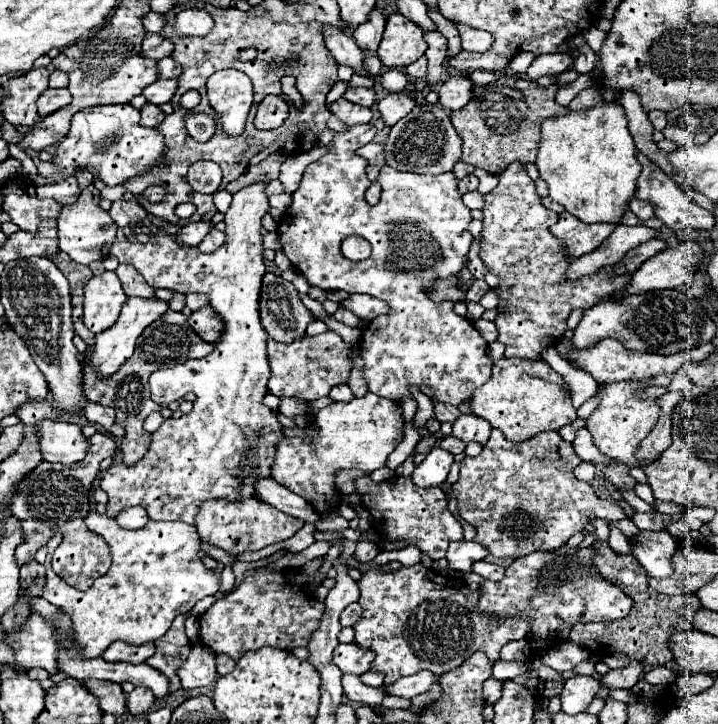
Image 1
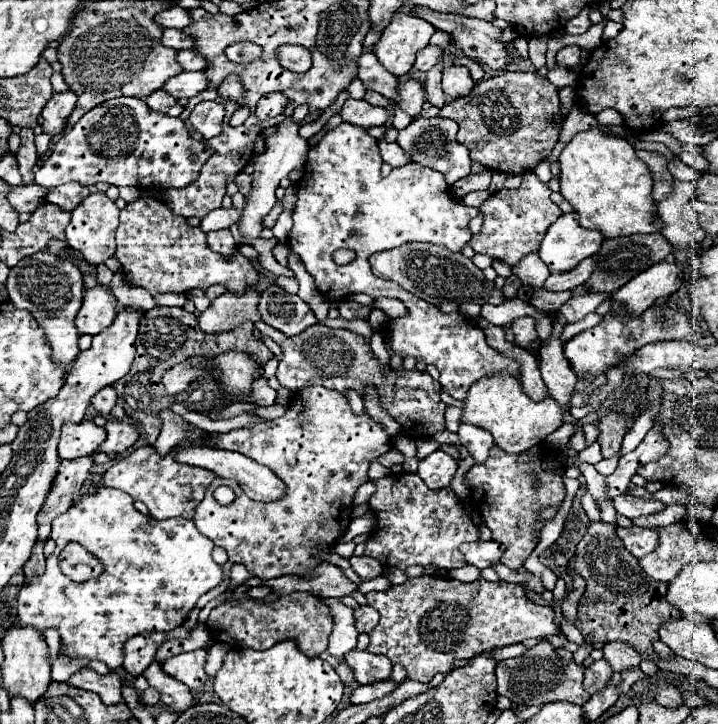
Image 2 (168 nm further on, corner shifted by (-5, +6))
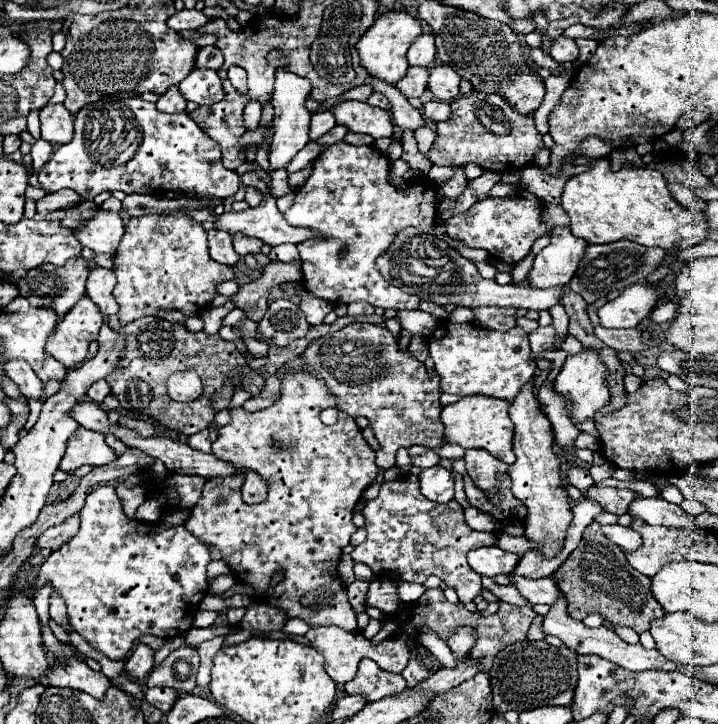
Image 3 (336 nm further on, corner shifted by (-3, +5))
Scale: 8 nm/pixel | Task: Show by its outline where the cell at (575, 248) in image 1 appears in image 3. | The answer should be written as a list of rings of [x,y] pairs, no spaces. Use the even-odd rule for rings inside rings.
[[[554,227],[550,231],[550,243],[536,255],[528,273],[532,287],[556,287],[568,285],[574,277],[578,263],[584,259],[588,241],[574,237],[570,227]]]

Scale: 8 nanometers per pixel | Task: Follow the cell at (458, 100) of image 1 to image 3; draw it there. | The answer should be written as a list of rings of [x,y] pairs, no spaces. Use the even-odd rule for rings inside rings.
[[[436,65],[430,69],[428,89],[440,101],[452,101],[460,95],[460,75],[448,65]]]

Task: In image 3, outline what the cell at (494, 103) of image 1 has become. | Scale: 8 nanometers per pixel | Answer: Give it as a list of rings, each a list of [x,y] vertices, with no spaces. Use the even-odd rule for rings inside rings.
[[[470,93],[450,103],[452,117],[440,121],[436,141],[428,159],[434,165],[466,165],[476,163],[490,171],[512,171],[534,163],[534,155],[544,147],[542,135],[536,131],[534,117],[518,113],[502,95]]]

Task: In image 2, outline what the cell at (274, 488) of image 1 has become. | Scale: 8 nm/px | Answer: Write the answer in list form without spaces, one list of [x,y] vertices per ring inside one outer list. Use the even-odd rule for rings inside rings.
[[[186,446],[186,448],[176,448],[174,460],[180,460],[180,464],[188,464],[188,466],[198,466],[198,468],[210,470],[210,472],[214,472],[220,478],[232,478],[232,480],[236,480],[240,484],[240,488],[244,490],[244,494],[248,498],[258,500],[258,502],[278,500],[282,496],[282,492],[286,490],[282,480],[270,468],[250,460],[248,456],[244,456],[240,452],[218,450],[218,448],[210,448],[210,446]]]

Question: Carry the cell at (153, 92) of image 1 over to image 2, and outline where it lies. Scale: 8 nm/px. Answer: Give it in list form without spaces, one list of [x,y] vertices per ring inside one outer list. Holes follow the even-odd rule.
[[[202,70],[198,72],[182,72],[174,78],[170,78],[164,86],[164,90],[168,94],[172,94],[174,98],[192,98],[200,92],[204,92],[208,88],[208,80],[206,80],[206,74]]]

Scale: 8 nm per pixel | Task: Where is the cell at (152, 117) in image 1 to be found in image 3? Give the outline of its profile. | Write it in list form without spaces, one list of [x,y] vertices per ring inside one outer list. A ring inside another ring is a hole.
[[[170,87],[166,93],[162,93],[158,97],[156,109],[162,113],[184,113],[186,111],[186,99],[180,95],[178,87]]]

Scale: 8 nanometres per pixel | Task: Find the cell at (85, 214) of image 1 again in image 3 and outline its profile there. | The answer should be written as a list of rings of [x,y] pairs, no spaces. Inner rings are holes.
[[[96,209],[94,217],[84,221],[80,227],[74,229],[74,237],[80,245],[90,247],[94,253],[108,253],[114,255],[118,243],[124,235],[124,225],[118,213]]]

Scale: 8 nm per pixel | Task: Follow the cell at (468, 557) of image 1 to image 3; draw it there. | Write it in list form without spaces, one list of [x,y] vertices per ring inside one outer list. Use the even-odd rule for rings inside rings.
[[[496,545],[492,547],[478,547],[468,553],[470,567],[486,577],[494,577],[500,573],[512,573],[516,563],[520,561],[520,555],[508,553]]]

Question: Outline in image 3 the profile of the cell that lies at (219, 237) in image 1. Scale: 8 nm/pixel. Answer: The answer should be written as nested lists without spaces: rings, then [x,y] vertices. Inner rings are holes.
[[[210,229],[208,231],[208,247],[210,247],[210,257],[218,263],[236,265],[236,261],[240,259],[240,255],[232,247],[232,235],[228,235],[224,231]]]

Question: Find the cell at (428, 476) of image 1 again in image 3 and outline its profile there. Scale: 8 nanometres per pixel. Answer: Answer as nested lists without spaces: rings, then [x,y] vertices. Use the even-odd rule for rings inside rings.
[[[440,465],[420,471],[420,491],[430,501],[448,503],[454,497],[454,473]]]

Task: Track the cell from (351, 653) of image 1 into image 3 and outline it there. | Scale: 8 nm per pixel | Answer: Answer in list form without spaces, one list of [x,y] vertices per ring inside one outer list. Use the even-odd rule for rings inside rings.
[[[362,659],[356,677],[346,683],[346,693],[364,693],[368,701],[378,701],[382,697],[400,693],[404,687],[406,681],[402,675],[380,669],[372,659]]]

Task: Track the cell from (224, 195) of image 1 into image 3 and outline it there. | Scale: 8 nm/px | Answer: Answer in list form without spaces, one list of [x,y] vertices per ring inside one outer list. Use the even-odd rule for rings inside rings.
[[[140,97],[118,99],[114,105],[106,101],[84,107],[74,119],[74,137],[70,143],[58,147],[50,161],[38,173],[40,187],[44,191],[60,191],[64,187],[74,189],[82,199],[94,199],[102,191],[124,191],[124,193],[148,193],[156,197],[202,197],[212,195],[224,199],[234,195],[240,185],[236,171],[228,171],[222,165],[220,145],[212,141],[202,129],[188,117],[188,113],[168,115]]]

